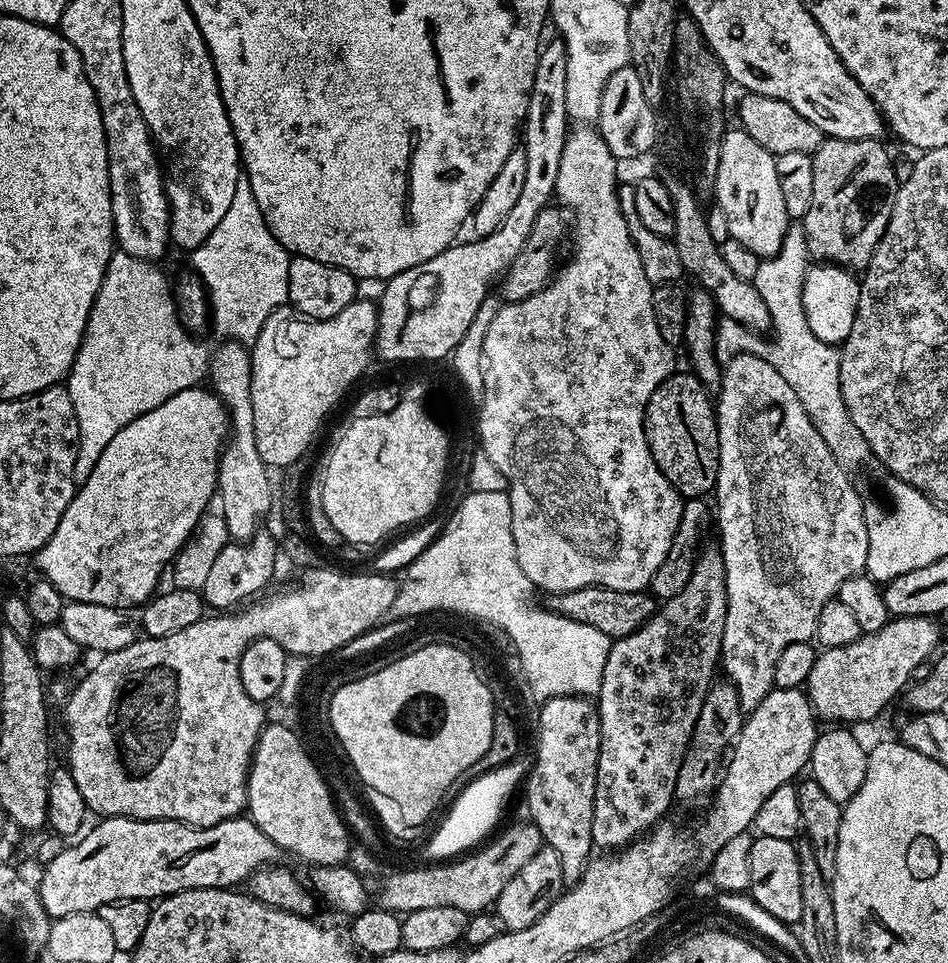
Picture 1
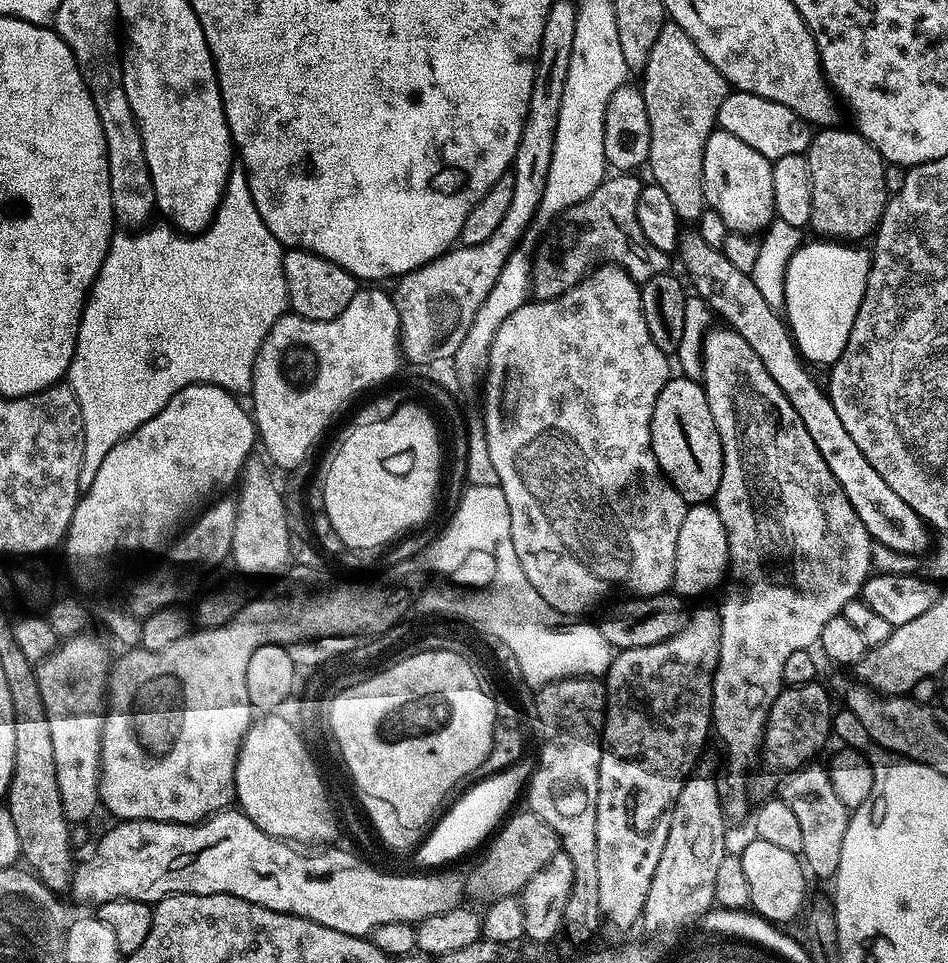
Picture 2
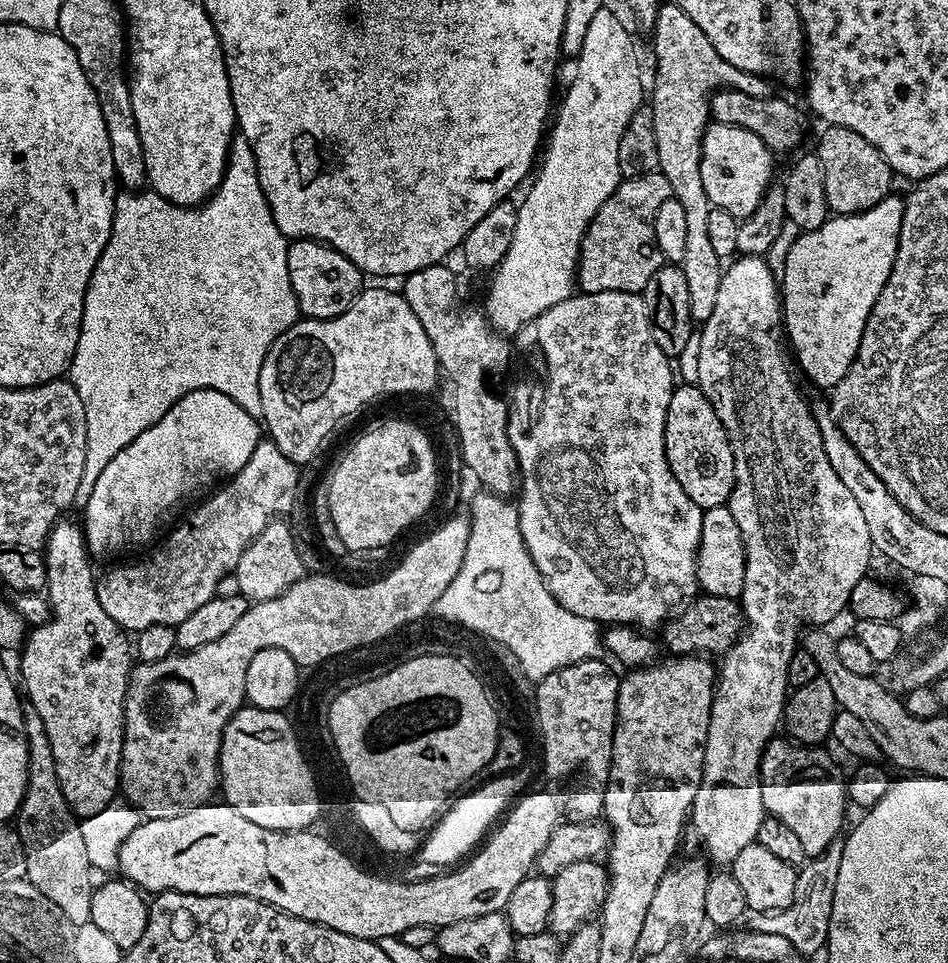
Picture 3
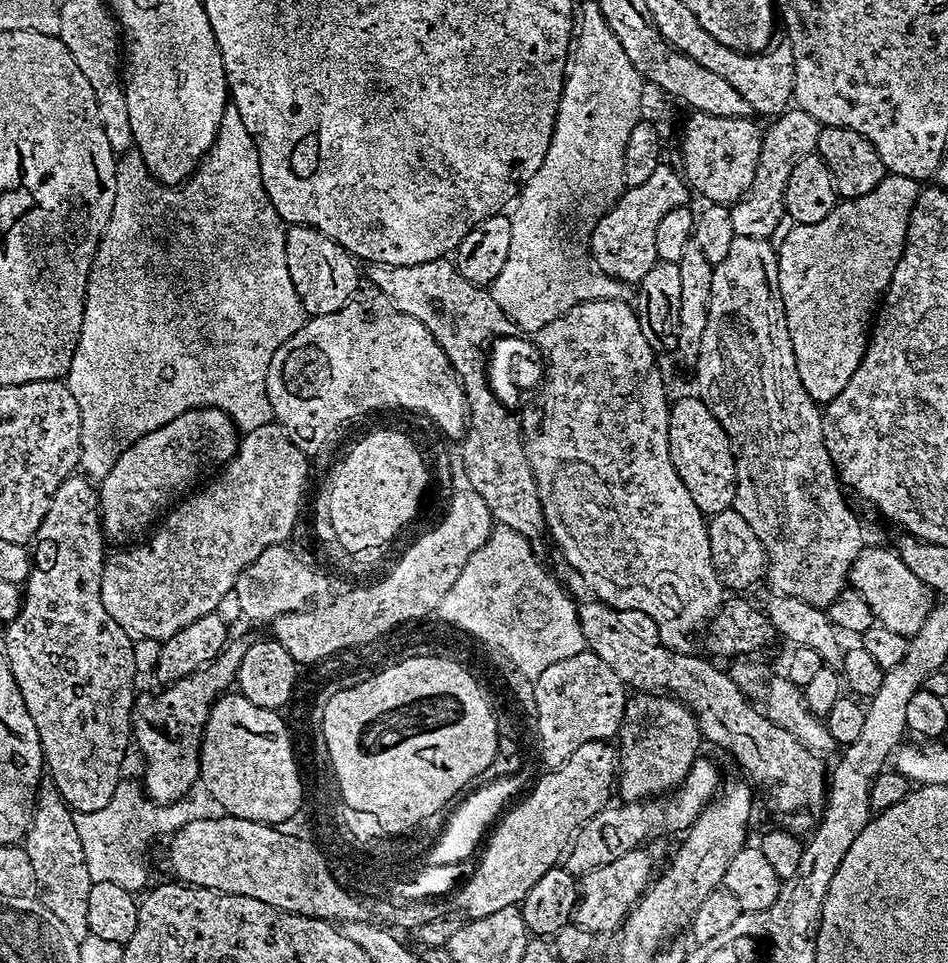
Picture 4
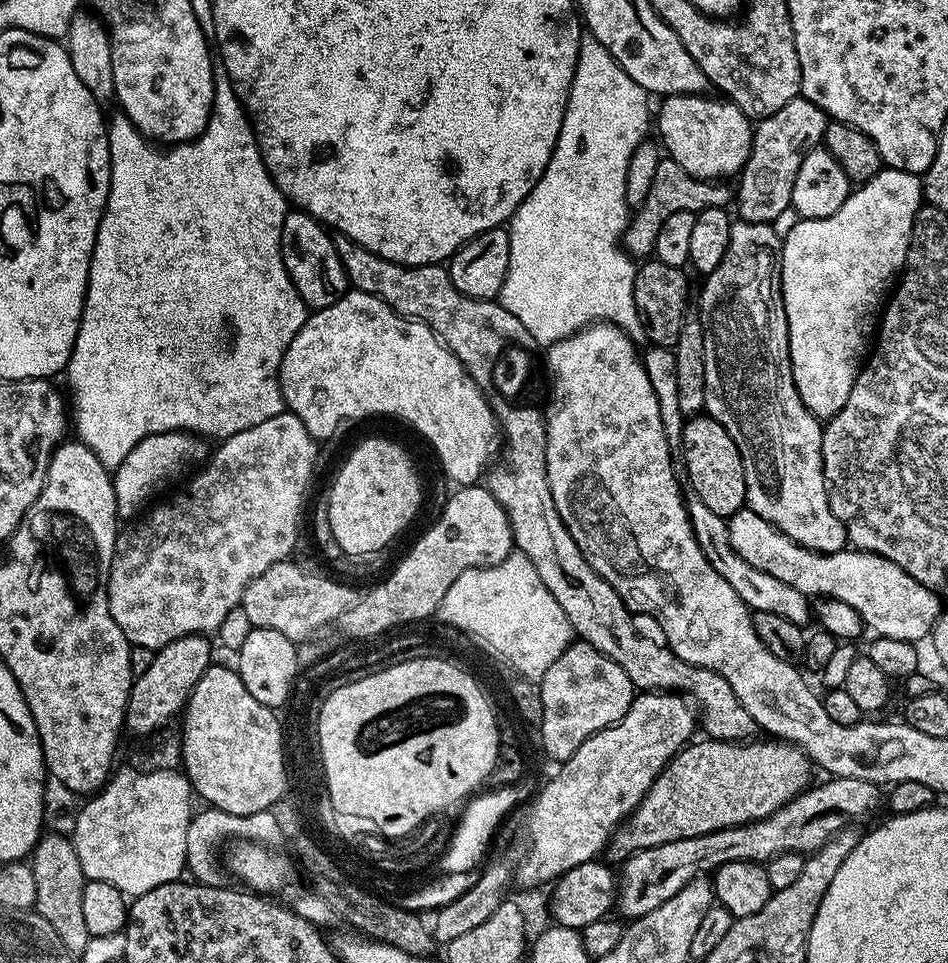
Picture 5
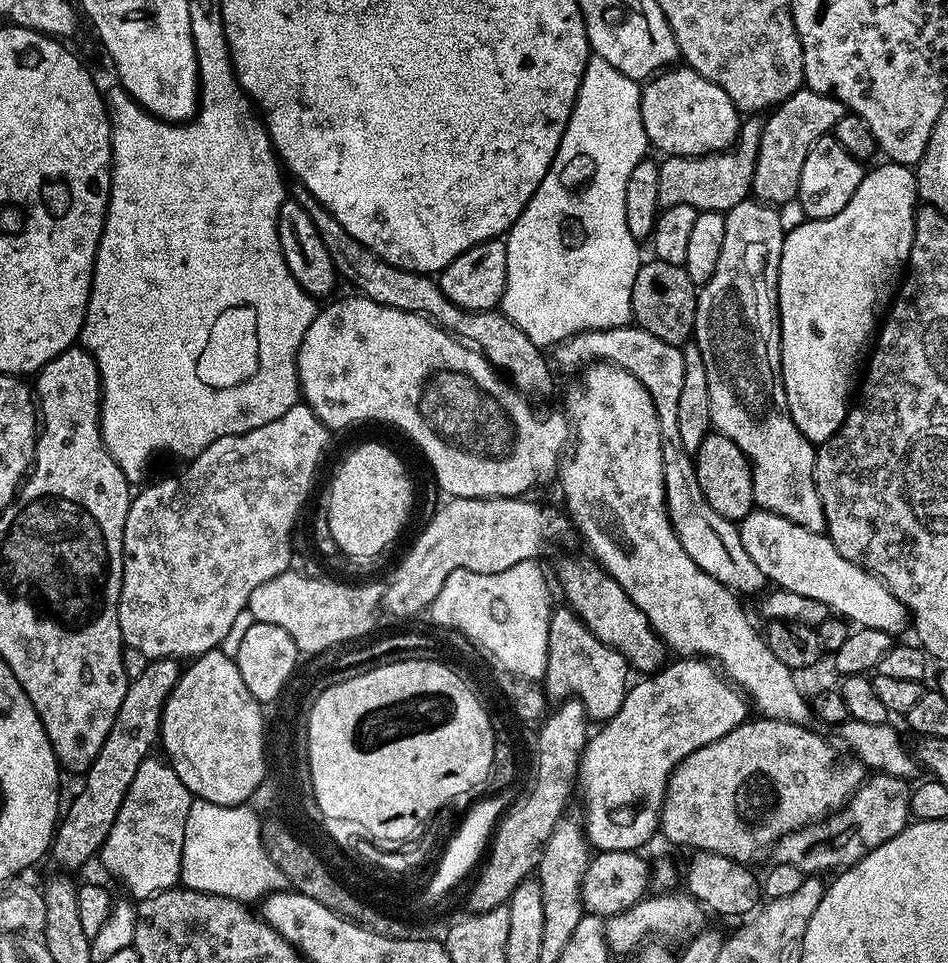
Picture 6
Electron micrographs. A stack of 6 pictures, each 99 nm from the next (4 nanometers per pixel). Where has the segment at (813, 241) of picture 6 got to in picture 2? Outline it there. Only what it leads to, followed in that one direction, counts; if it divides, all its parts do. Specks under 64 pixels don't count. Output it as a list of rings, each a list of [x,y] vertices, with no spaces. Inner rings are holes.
[[[816,238],[813,244],[802,243],[788,264],[786,316],[790,321],[792,338],[796,341],[801,357],[809,365],[835,364],[844,353],[844,347],[848,345],[850,332],[854,330],[854,322],[858,318],[858,310],[862,306],[868,286],[868,272],[871,271],[874,260],[873,257],[868,257],[866,249],[852,247],[856,246],[831,238]]]

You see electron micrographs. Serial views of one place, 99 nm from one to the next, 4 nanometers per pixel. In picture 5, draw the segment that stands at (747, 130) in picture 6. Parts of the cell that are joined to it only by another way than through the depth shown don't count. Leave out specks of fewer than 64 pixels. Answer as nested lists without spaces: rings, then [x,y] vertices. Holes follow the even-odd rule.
[[[671,158],[660,159],[658,170],[654,174],[654,182],[650,185],[650,194],[646,194],[646,198],[631,213],[628,227],[624,230],[622,237],[624,251],[632,258],[651,257],[656,250],[658,230],[662,230],[662,222],[666,222],[670,214],[698,213],[707,208],[728,208],[734,200],[733,189],[727,188],[728,186],[727,183],[715,180],[699,180],[686,174],[686,170],[682,170],[682,166],[678,166],[678,162]]]

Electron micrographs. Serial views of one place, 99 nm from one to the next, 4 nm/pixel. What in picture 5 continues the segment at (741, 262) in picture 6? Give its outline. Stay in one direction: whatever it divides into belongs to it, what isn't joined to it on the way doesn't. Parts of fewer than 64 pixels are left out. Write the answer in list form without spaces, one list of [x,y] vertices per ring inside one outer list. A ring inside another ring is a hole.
[[[737,219],[730,230],[730,242],[726,246],[726,254],[722,262],[718,262],[718,270],[707,273],[704,289],[700,292],[700,313],[698,319],[704,326],[704,349],[706,350],[706,402],[704,407],[707,415],[712,416],[724,427],[726,434],[734,438],[734,446],[738,446],[744,477],[746,478],[746,506],[758,514],[758,518],[766,518],[779,532],[786,534],[796,544],[802,545],[815,552],[843,552],[848,544],[848,535],[834,518],[834,510],[830,510],[830,498],[828,497],[828,483],[824,481],[824,463],[822,462],[822,438],[824,429],[821,421],[817,420],[810,410],[798,398],[798,390],[794,386],[794,374],[790,366],[790,346],[788,345],[788,323],[786,322],[786,304],[782,298],[780,289],[780,250],[782,236],[776,233],[777,229],[771,224],[759,224],[758,222],[746,222]]]

